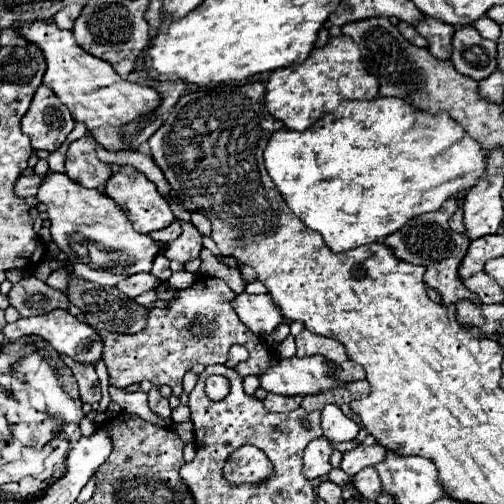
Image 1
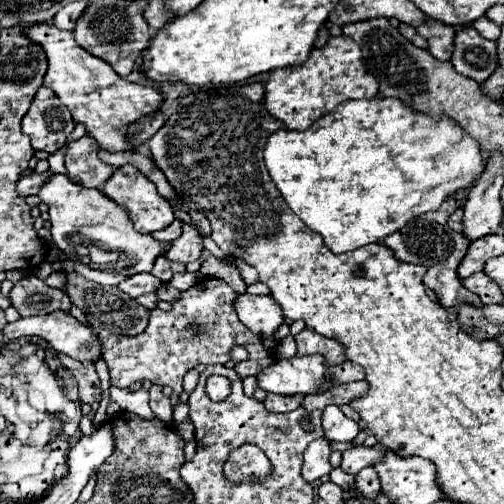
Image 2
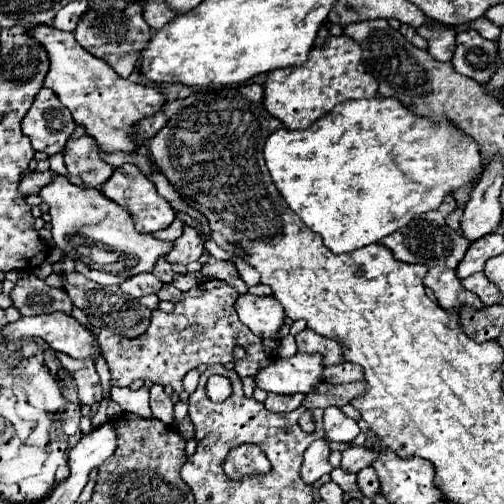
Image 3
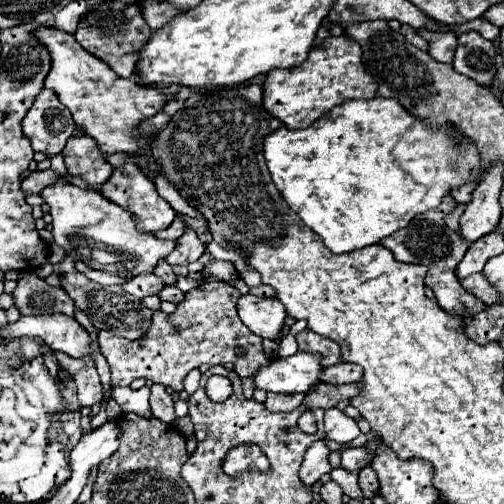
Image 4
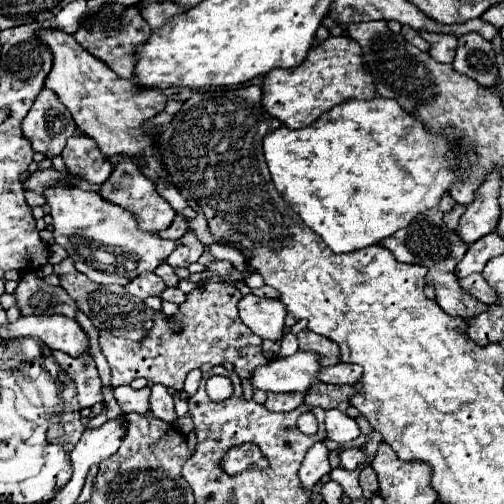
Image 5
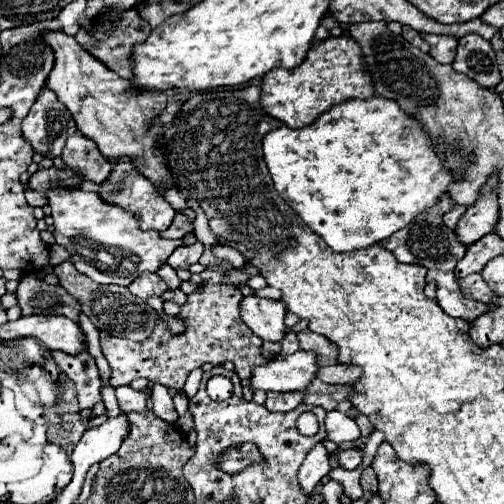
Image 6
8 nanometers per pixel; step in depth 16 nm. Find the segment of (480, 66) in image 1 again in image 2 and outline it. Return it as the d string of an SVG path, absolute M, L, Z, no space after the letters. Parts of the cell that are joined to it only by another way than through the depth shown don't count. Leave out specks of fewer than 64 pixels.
M474 28L456 32L452 64L456 72L470 76L476 82L486 82L496 70L496 42L484 40Z

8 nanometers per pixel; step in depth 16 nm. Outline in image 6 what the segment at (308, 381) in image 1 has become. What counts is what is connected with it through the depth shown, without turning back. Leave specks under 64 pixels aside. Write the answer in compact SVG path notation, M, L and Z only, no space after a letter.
M298 350L290 356L276 356L252 370L252 390L294 392L304 390L318 372L314 352Z

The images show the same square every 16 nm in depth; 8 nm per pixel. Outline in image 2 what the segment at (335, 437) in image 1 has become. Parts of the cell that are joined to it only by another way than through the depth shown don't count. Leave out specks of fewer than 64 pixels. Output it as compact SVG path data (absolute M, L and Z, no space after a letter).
M338 406L324 408L322 426L324 426L324 434L330 442L352 442L360 432L358 424L354 420L350 420L348 416L344 416Z

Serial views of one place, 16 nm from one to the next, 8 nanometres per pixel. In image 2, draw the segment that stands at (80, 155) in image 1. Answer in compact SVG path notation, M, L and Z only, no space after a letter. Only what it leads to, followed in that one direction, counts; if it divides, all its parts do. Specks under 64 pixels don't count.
M82 136L66 146L66 170L86 188L100 188L114 172L112 166L98 158L98 144L92 136Z

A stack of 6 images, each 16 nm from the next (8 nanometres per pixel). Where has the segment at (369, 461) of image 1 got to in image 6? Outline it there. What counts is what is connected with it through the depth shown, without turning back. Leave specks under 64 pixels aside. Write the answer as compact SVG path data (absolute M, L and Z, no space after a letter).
M348 448L348 450L338 450L336 452L338 462L344 470L354 470L362 462L362 452L358 448Z

